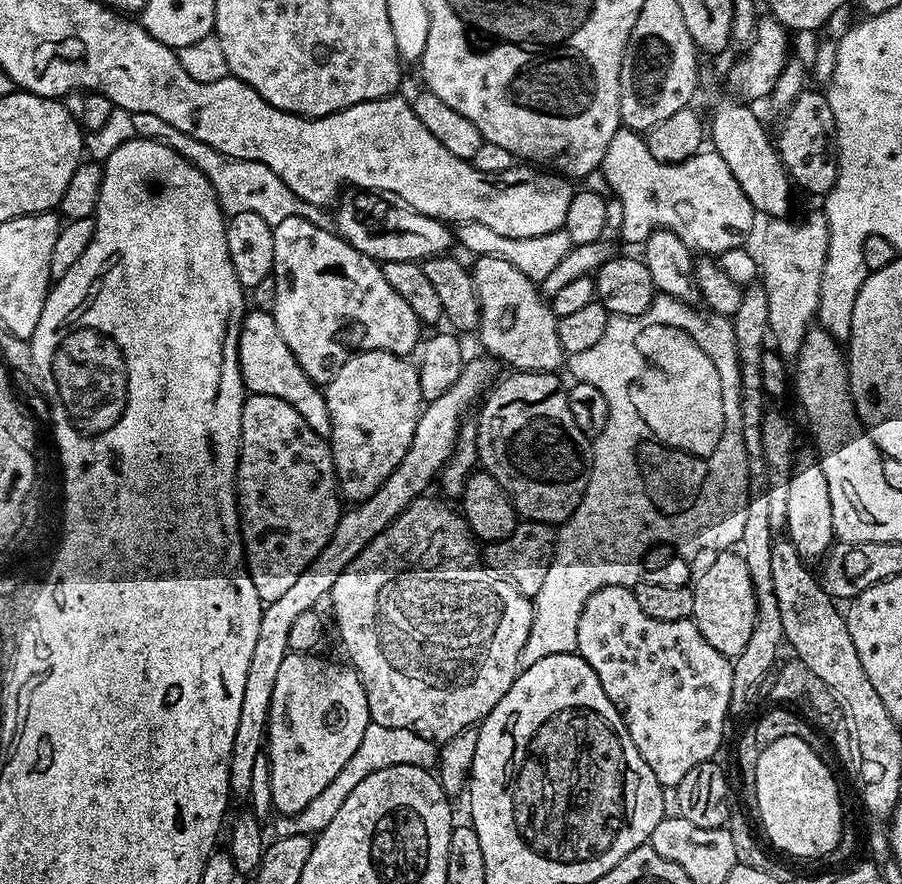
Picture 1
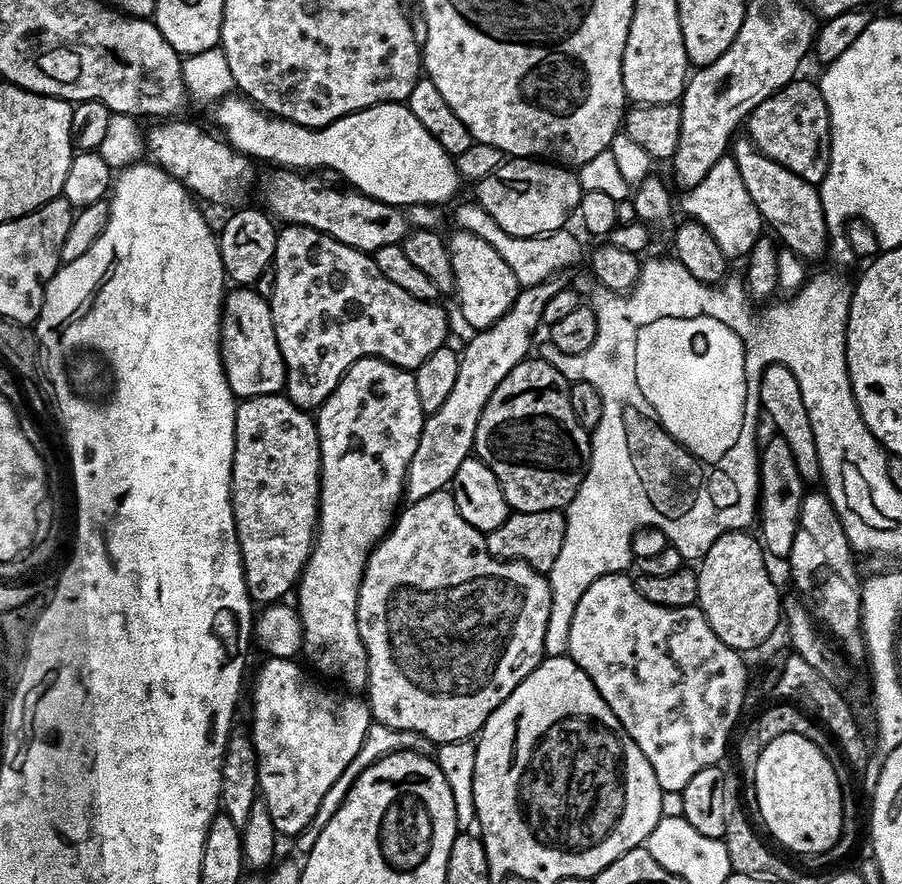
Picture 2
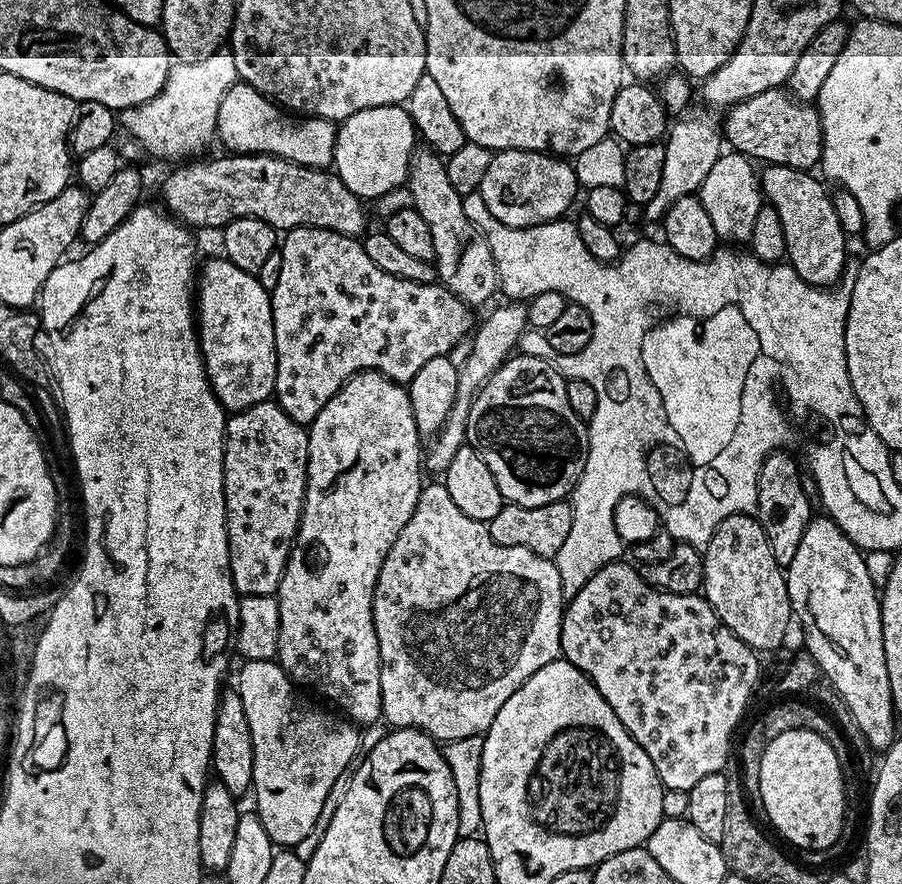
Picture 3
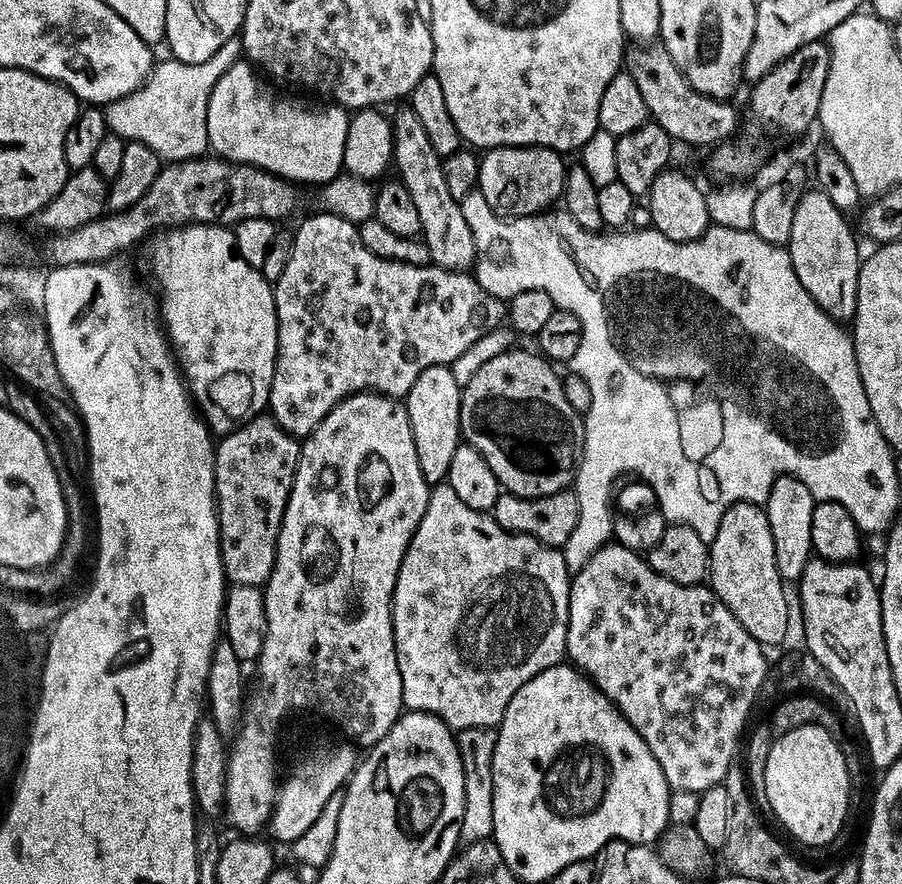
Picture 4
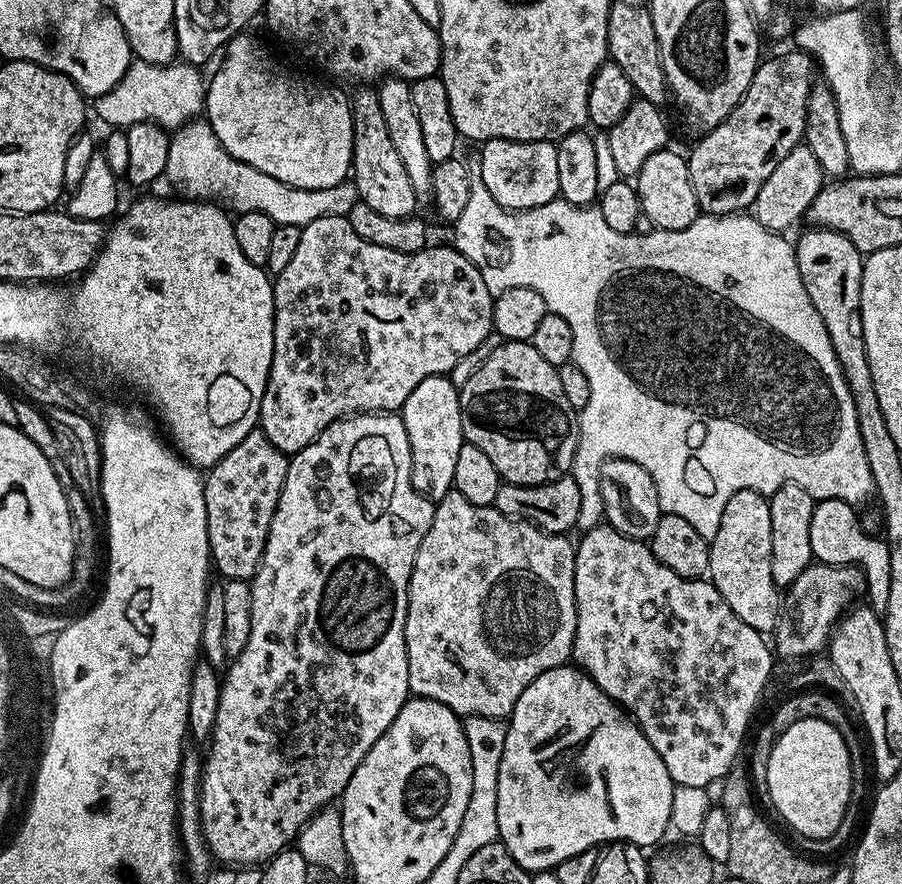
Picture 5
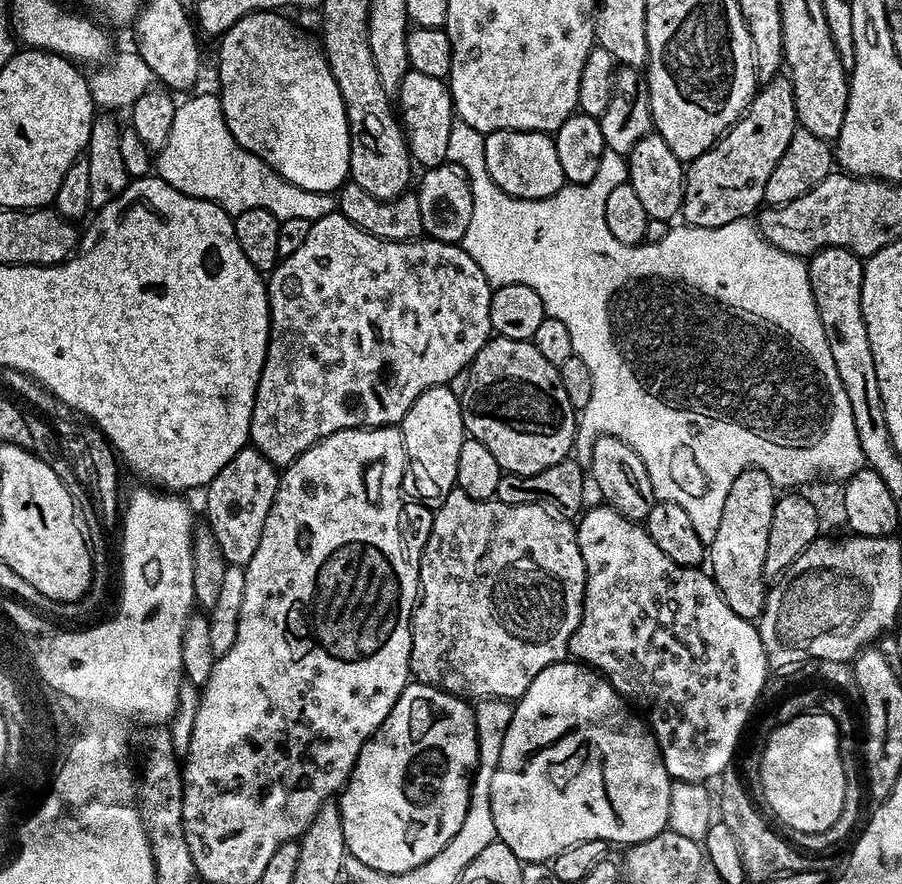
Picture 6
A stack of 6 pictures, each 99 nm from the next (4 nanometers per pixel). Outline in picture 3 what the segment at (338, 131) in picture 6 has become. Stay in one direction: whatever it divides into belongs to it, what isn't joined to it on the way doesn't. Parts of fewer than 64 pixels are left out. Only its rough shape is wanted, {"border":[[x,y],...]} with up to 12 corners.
{"border":[[237,82],[218,106],[232,154],[307,168],[336,159],[337,125],[297,118]]}

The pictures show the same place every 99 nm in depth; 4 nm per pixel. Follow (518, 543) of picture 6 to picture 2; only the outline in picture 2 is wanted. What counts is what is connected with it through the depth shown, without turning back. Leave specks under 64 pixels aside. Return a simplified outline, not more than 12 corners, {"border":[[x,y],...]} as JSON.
{"border":[[451,491],[368,556],[366,703],[472,740],[545,659],[547,575]]}

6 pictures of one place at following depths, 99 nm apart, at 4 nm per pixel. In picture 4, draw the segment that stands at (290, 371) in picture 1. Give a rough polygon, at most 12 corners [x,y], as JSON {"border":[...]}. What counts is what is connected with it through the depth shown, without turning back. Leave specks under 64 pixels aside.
{"border":[[223,224],[157,231],[162,327],[213,433],[268,407],[273,285]]}

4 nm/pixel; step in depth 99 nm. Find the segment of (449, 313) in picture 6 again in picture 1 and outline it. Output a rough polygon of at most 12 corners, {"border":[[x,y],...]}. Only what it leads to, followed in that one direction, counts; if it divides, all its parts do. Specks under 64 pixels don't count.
{"border":[[295,216],[272,230],[282,342],[313,384],[411,357],[418,314],[377,261]]}

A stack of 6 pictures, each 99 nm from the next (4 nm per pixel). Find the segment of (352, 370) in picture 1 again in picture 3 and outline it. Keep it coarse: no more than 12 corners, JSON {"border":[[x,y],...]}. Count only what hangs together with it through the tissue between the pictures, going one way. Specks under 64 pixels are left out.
{"border":[[354,374],[308,428],[276,654],[384,711],[374,590],[418,506],[407,387]]}

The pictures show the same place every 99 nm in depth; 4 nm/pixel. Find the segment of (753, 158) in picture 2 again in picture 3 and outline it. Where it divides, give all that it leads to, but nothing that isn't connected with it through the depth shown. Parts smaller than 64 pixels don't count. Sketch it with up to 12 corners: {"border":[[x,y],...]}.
{"border":[[781,164],[758,176],[787,263],[815,288],[845,275],[849,241],[825,181]]}

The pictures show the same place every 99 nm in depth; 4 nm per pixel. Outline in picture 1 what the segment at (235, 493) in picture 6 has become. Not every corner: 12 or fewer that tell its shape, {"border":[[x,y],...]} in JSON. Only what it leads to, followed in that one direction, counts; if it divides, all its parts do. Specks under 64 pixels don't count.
{"border":[[282,398],[242,406],[236,503],[261,603],[342,513],[332,445]]}

